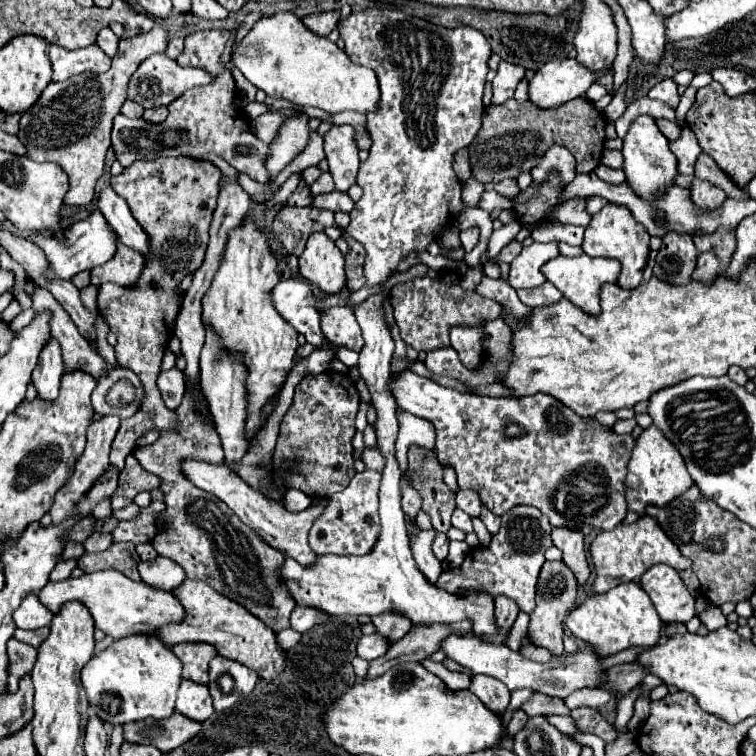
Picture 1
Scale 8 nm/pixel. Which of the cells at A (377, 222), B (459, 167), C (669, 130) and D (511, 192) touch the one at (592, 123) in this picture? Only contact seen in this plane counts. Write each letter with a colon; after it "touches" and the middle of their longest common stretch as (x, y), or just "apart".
A: touches (479, 129)
B: touches (470, 161)
C: apart
D: touches (505, 179)

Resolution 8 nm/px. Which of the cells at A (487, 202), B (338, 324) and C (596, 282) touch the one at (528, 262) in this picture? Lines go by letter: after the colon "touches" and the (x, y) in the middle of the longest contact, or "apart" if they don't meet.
A: apart
B: apart
C: touches (544, 264)

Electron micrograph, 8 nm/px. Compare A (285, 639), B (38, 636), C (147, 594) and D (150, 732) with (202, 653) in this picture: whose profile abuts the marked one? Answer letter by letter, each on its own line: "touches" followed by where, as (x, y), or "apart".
A: apart
B: apart
C: apart
D: apart

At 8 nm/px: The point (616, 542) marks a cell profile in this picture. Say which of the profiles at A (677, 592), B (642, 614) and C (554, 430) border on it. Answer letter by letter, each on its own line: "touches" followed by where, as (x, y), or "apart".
A: touches (658, 564)
B: touches (616, 586)
C: touches (612, 528)

